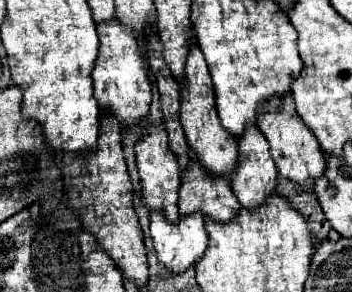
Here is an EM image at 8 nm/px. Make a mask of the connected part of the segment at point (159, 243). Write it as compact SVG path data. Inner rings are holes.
M152 209L152 213L150 213L150 235L152 235L154 249L156 249L160 263L166 265L174 273L182 273L190 265L194 265L196 259L208 247L208 235L204 229L204 215L200 211L196 211L192 215L182 215L178 219L178 223L170 223L158 209Z

